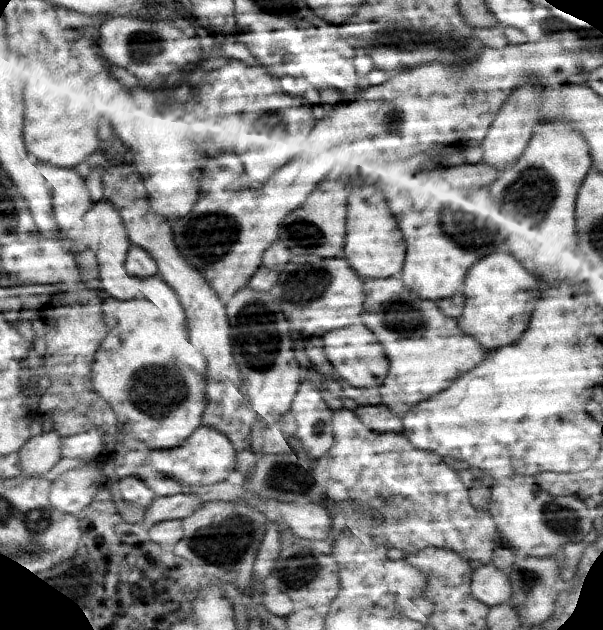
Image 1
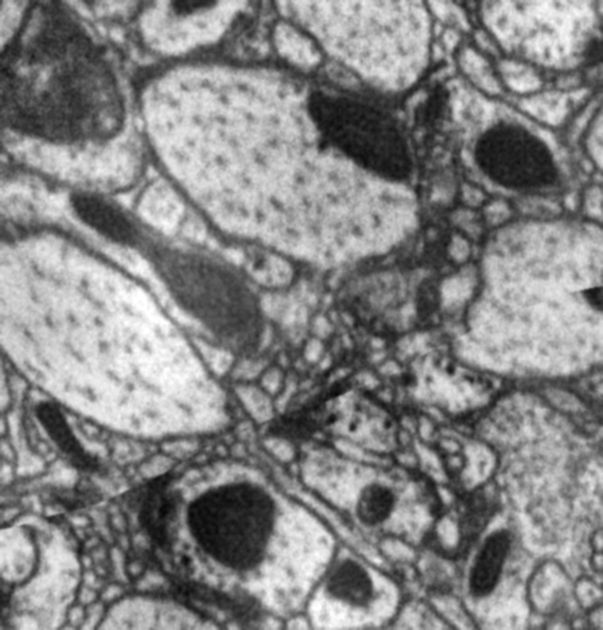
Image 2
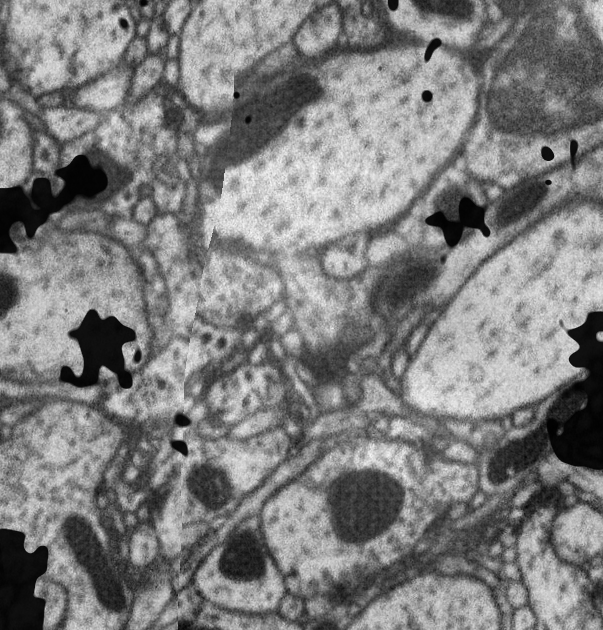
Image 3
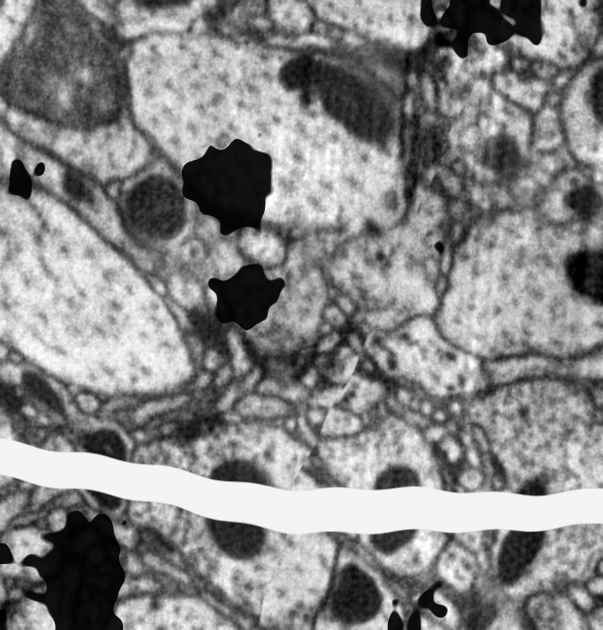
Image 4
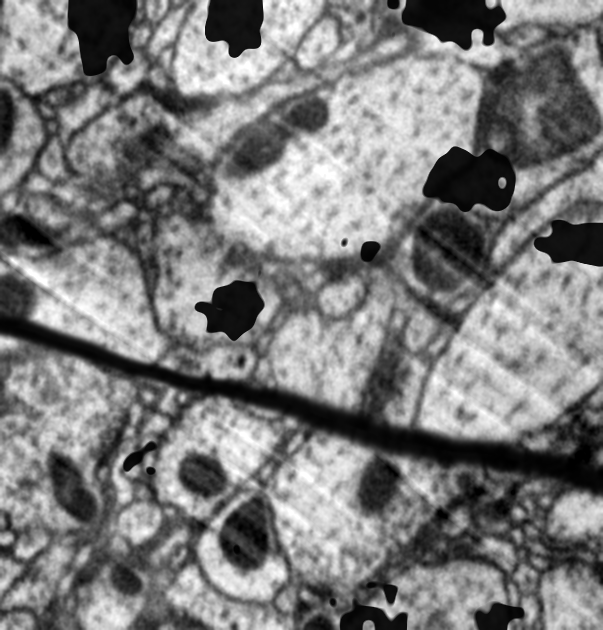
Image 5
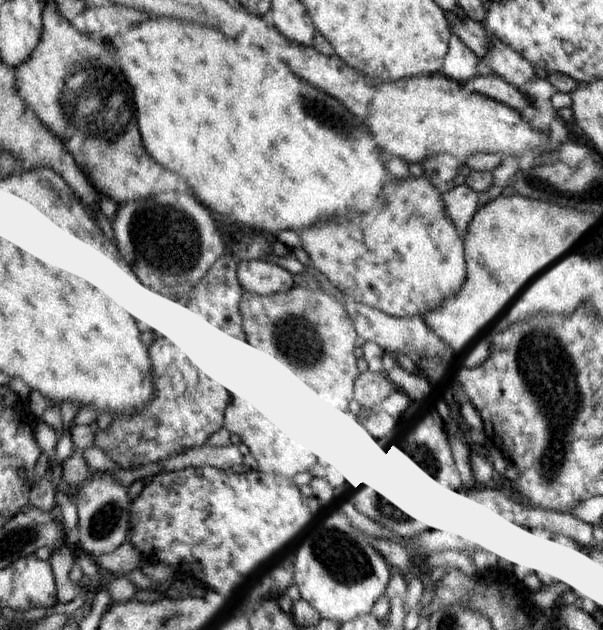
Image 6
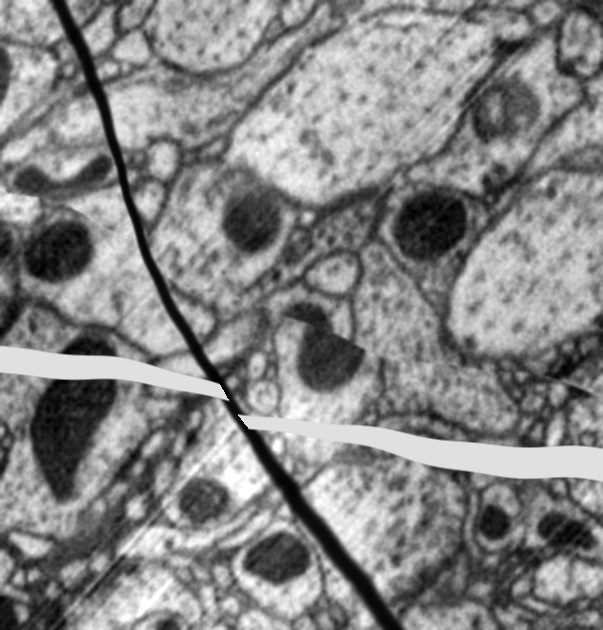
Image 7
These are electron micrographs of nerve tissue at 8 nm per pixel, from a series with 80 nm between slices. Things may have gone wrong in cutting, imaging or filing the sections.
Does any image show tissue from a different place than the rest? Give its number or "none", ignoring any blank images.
1

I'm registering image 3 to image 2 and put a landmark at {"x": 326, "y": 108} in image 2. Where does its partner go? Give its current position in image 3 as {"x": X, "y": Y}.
{"x": 288, "y": 98}

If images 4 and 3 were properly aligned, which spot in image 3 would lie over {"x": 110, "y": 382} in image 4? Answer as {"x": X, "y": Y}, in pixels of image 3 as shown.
{"x": 498, "y": 393}

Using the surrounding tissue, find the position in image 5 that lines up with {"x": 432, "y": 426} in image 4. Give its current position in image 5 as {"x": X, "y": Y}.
{"x": 173, "y": 416}

